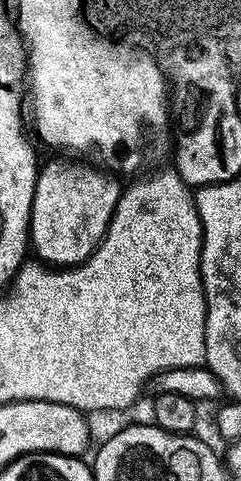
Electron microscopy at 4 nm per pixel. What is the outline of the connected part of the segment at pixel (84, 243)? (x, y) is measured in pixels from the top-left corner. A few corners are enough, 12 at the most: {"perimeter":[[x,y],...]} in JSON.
{"perimeter":[[81,164],[37,173],[29,244],[76,268],[101,245],[123,184]]}

